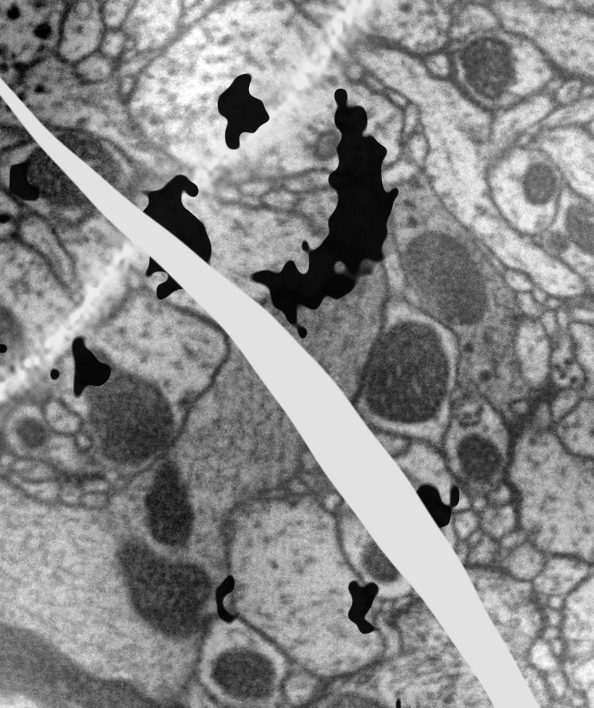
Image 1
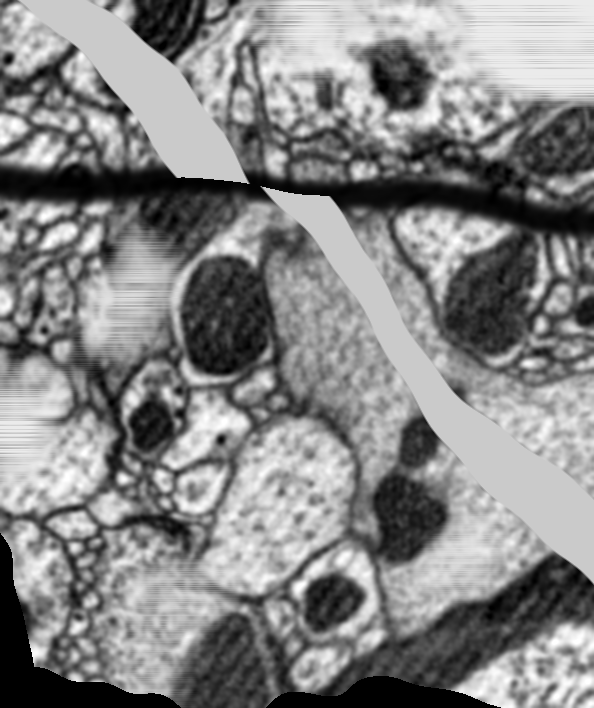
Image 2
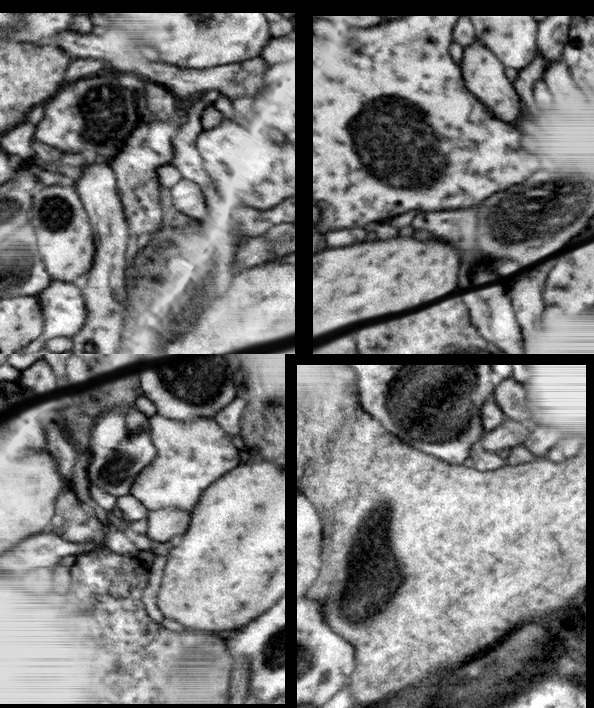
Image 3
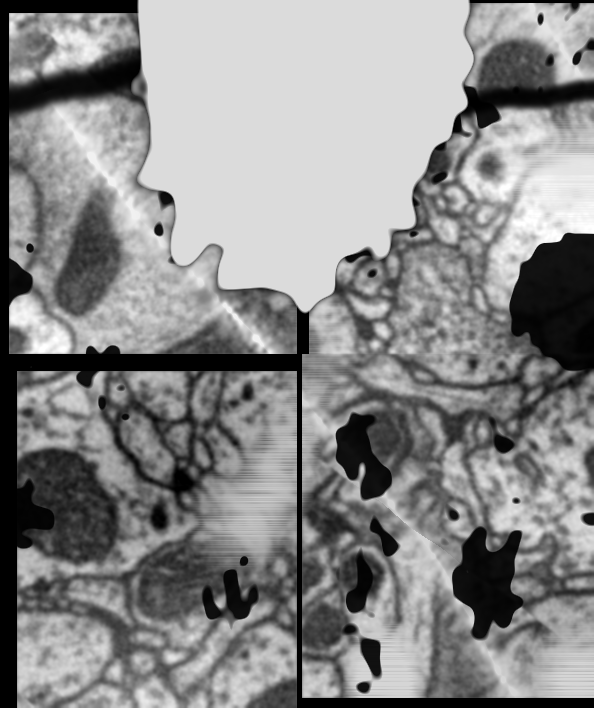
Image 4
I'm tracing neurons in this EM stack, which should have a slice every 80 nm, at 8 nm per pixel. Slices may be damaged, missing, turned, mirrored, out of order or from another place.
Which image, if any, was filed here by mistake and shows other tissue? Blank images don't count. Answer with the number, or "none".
none

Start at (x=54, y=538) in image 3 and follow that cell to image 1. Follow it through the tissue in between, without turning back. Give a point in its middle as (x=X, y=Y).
(x=559, y=575)

